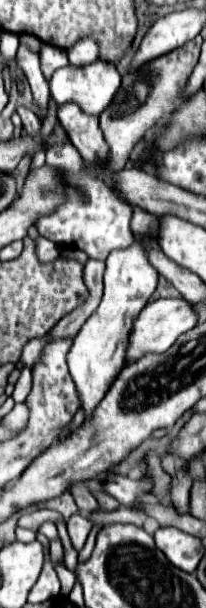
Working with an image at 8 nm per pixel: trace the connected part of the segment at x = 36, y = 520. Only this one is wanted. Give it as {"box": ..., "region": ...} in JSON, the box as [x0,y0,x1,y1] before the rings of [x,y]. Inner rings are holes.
{"box":[18,509,62,531],"region":[[[36,509],[36,511],[28,511],[28,513],[20,515],[18,525],[20,525],[20,527],[26,527],[26,529],[32,529],[32,531],[38,531],[38,527],[40,527],[44,521],[56,521],[56,519],[60,519],[60,517],[62,517],[62,515],[56,513],[56,511],[40,511],[40,509]]]}

